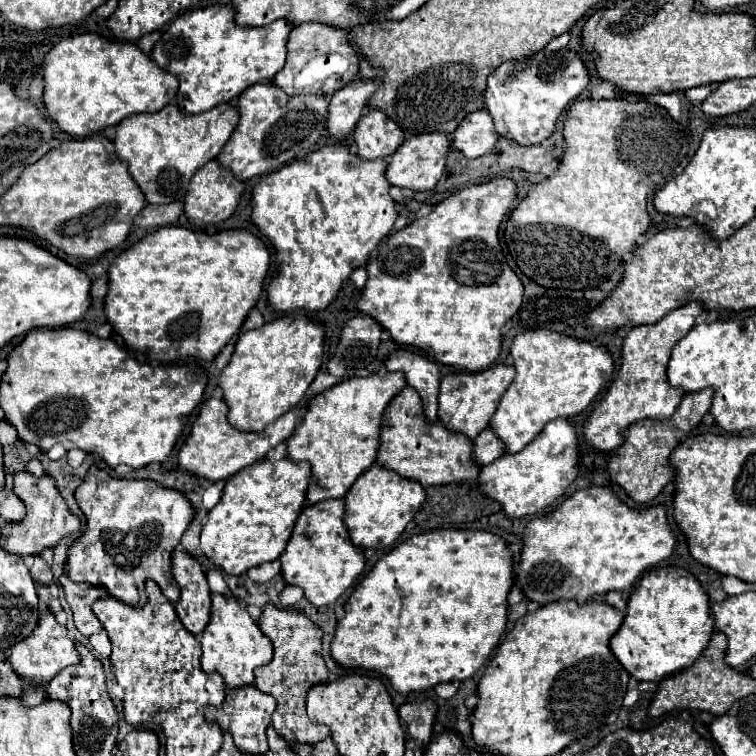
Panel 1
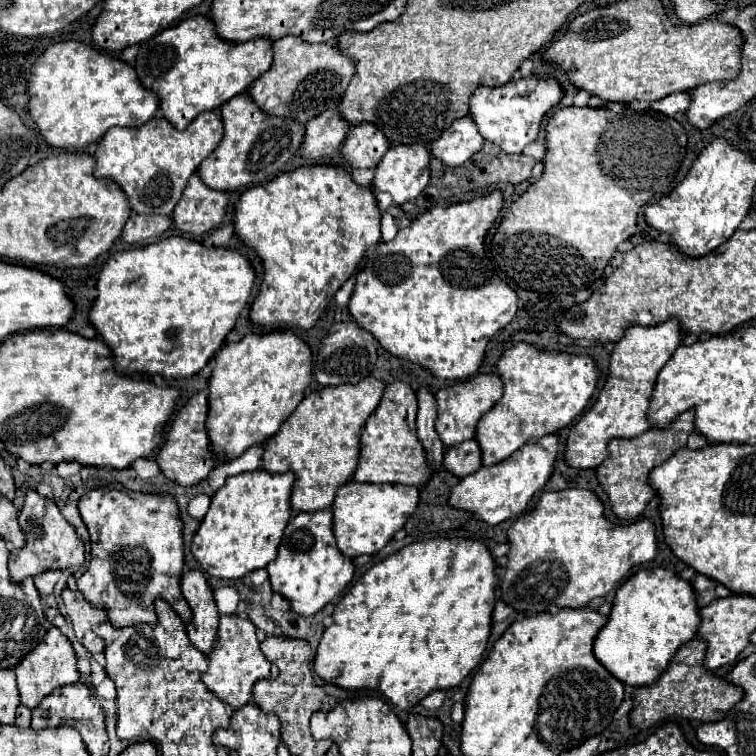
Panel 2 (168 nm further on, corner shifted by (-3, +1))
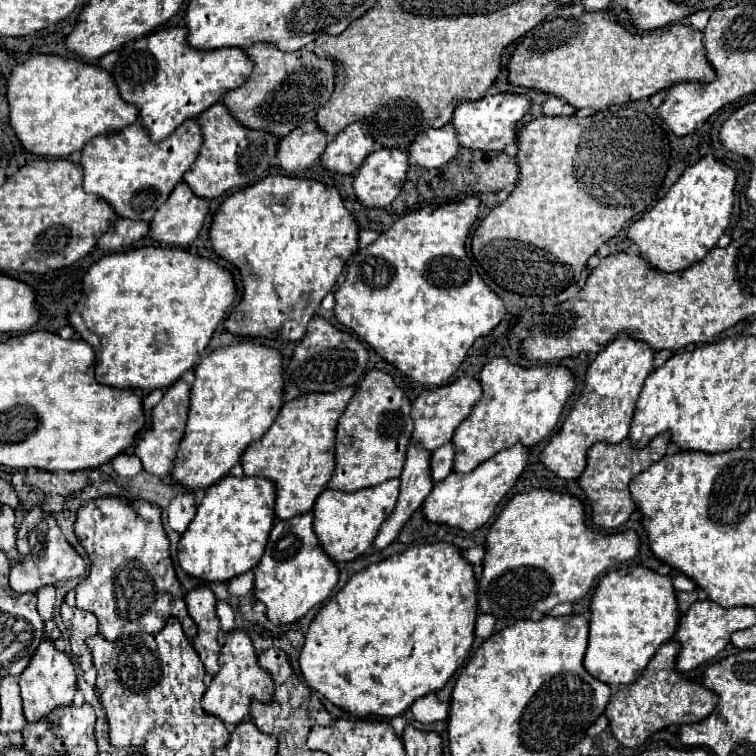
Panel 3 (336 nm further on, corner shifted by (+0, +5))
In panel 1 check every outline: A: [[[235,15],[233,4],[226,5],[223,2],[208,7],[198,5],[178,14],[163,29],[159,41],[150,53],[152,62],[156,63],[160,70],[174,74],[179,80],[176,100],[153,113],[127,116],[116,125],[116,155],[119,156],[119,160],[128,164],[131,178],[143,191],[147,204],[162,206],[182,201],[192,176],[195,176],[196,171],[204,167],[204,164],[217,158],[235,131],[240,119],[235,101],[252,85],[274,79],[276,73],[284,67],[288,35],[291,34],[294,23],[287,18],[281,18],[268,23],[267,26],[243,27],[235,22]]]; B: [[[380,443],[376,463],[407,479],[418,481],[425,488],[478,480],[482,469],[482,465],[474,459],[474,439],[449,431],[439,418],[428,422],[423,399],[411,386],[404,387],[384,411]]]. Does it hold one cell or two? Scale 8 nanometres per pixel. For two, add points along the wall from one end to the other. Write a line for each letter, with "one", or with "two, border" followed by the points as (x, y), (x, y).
A: two, border (175, 101), (185, 113), (201, 113), (221, 102), (234, 102)
B: one

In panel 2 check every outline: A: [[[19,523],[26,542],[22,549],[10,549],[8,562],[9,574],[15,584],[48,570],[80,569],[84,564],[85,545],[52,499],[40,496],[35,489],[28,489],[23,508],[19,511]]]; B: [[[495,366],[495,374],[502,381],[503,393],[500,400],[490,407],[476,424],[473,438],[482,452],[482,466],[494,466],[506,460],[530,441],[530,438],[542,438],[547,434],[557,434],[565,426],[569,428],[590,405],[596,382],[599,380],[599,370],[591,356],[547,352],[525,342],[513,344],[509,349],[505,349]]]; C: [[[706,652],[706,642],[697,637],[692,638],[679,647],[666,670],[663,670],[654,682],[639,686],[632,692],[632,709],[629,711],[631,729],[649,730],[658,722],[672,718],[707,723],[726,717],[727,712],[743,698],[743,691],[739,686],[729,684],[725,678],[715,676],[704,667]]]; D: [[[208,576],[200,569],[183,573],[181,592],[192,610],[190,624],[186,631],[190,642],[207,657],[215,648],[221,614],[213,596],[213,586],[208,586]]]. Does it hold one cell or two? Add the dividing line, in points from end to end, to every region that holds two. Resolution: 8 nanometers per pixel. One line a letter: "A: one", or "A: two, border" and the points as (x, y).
A: one
B: one
C: one
D: one

